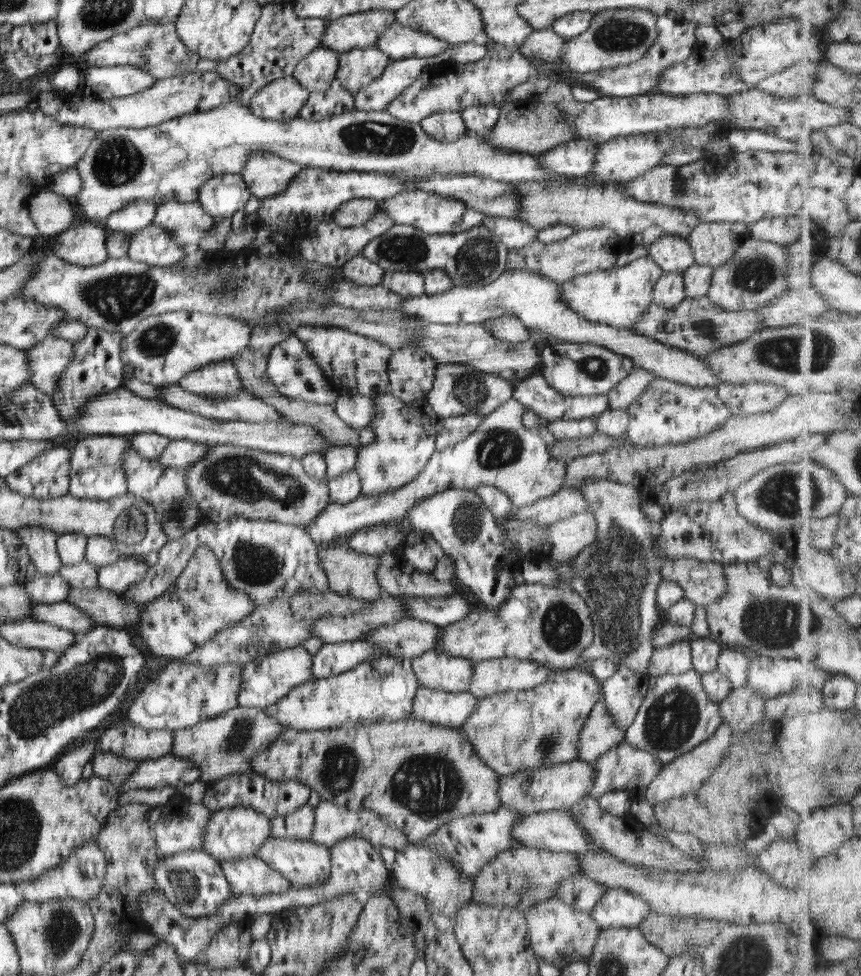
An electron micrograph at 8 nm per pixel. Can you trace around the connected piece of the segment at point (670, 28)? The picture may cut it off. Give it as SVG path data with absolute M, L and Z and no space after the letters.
M665 16L656 17L657 38L653 41L644 55L631 64L621 67L603 68L595 72L579 73L560 69L556 76L561 82L575 83L596 89L600 96L604 97L630 97L635 95L647 95L656 90L660 81L660 76L665 69L683 62L693 53L693 47L697 45L694 37L694 30L697 23L682 22L679 23Z

